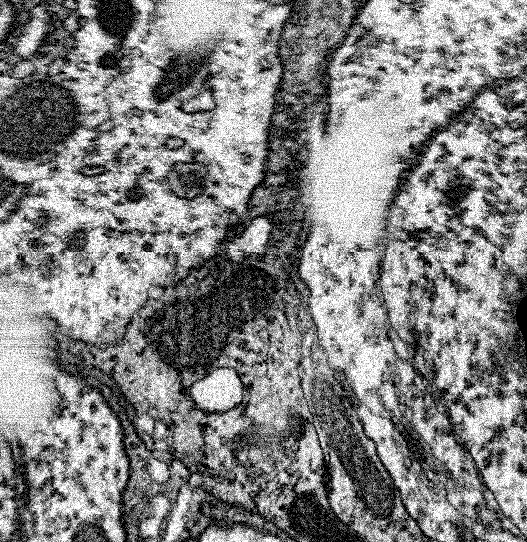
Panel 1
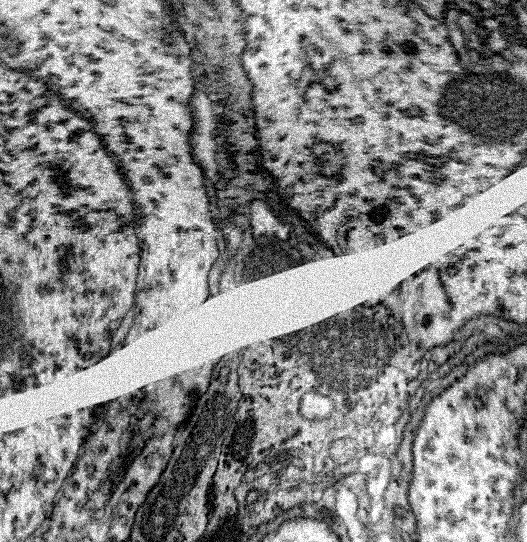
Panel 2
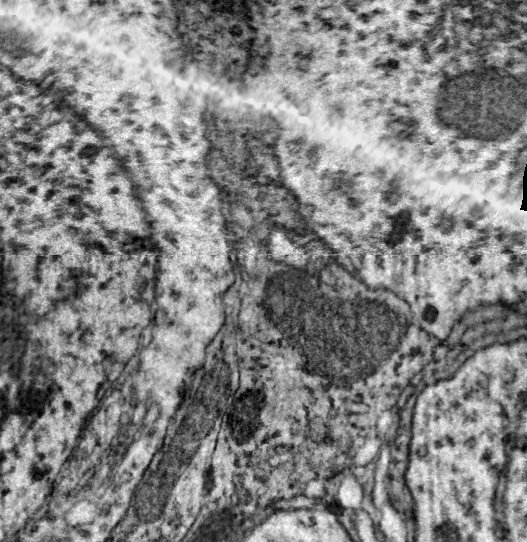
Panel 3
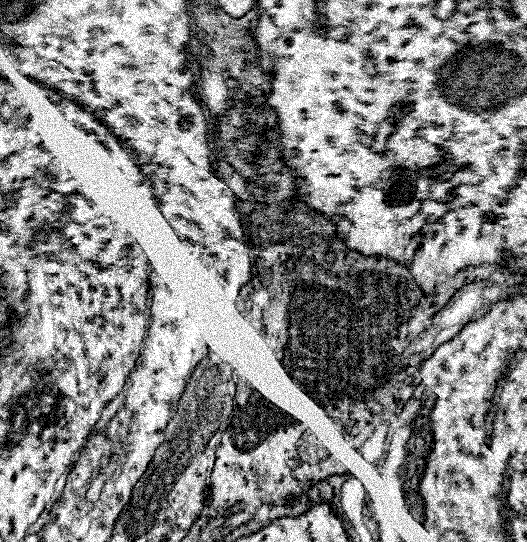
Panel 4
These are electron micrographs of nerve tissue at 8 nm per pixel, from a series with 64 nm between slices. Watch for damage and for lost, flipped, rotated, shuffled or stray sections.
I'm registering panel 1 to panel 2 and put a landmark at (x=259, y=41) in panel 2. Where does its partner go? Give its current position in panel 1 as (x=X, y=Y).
(x=259, y=59)

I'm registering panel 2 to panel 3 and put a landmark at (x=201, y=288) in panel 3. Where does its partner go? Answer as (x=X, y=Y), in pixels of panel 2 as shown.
(x=185, y=265)

